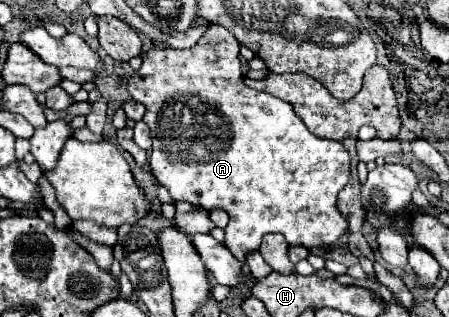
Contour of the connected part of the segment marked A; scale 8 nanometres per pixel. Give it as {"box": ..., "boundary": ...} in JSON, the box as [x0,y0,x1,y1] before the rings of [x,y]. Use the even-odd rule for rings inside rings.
{"box":[127,24,349,280],"boundary":[[[209,24],[207,34],[195,46],[187,50],[155,47],[143,52],[141,58],[143,64],[137,72],[133,72],[127,88],[135,100],[147,106],[143,120],[153,132],[153,152],[149,158],[151,172],[175,200],[185,200],[205,210],[223,208],[229,214],[229,224],[225,228],[225,246],[237,260],[243,262],[245,280],[249,280],[245,254],[257,250],[265,234],[279,232],[289,244],[305,244],[307,248],[317,248],[323,244],[333,244],[347,232],[347,220],[341,216],[335,202],[339,190],[349,180],[349,152],[339,142],[323,140],[311,134],[307,126],[303,126],[295,116],[291,104],[287,104],[285,100],[243,84],[239,42],[227,28]],[[163,94],[201,96],[205,102],[213,102],[219,114],[229,120],[163,120]]]}

